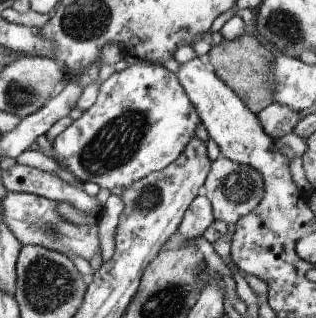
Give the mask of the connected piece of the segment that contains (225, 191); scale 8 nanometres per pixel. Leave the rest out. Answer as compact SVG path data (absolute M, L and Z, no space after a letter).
M222 154L211 163L209 174L205 179L202 193L212 204L212 213L215 220L224 220L228 225L235 224L242 216L249 214L250 210L262 201L264 195L264 182L258 170L242 165Z

